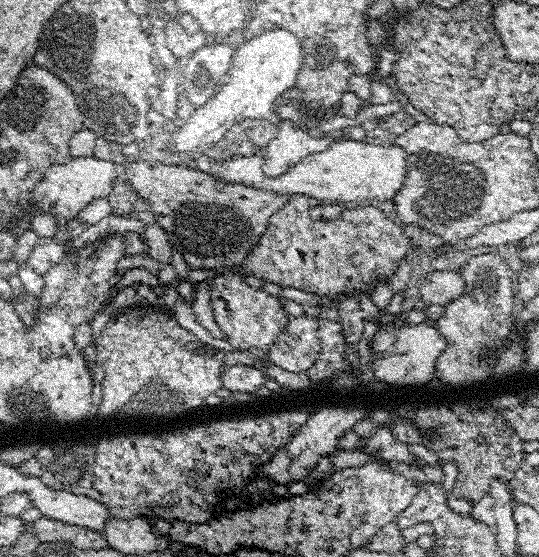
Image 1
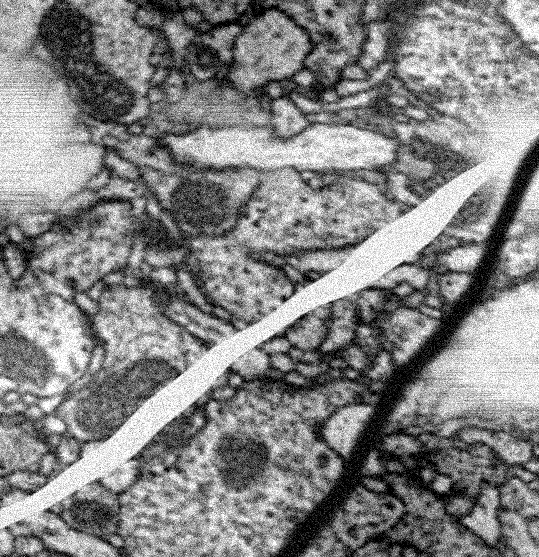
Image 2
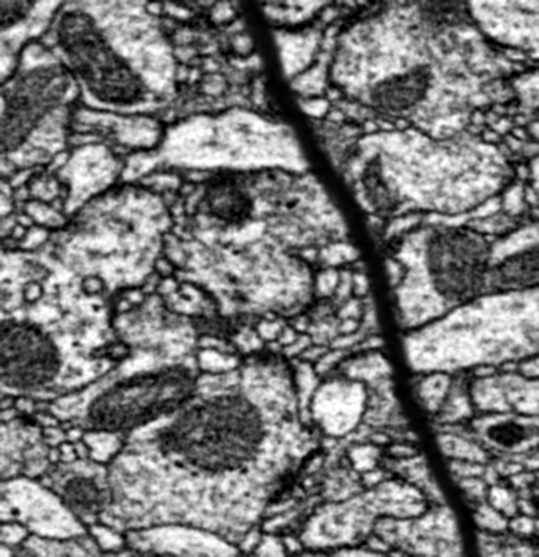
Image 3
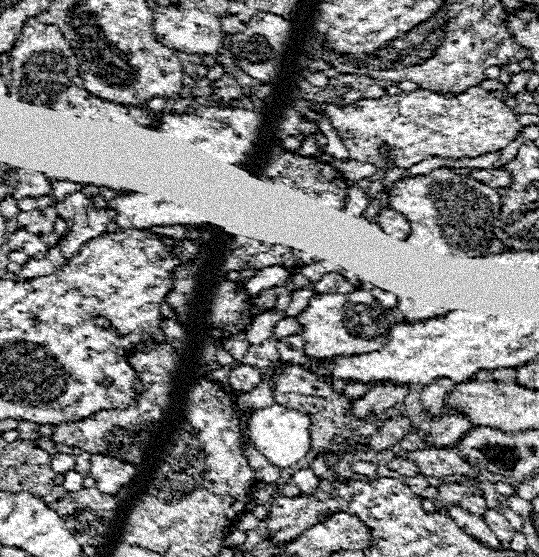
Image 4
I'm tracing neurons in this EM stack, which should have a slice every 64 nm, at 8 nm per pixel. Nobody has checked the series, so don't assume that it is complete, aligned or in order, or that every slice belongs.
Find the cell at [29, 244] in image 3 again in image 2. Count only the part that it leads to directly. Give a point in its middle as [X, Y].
[14, 259]

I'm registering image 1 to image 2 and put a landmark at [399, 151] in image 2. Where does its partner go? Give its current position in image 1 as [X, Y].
[396, 167]

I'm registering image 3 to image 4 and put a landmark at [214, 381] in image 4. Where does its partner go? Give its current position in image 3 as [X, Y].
[277, 360]

